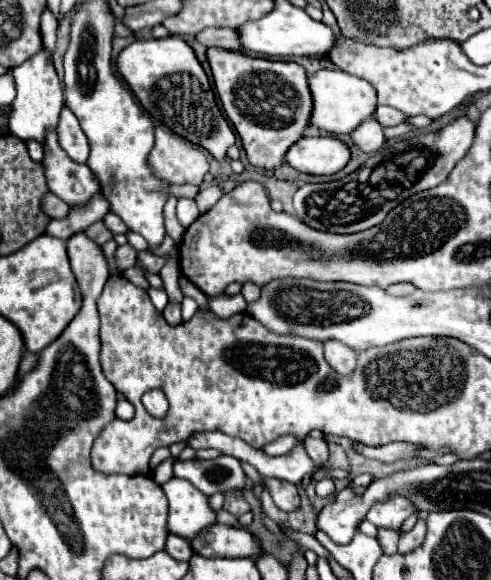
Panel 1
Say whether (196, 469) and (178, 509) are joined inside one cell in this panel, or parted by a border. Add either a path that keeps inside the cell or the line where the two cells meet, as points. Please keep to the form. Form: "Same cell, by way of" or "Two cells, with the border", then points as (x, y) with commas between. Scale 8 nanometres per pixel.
Two cells, with the border (174, 477), (182, 478), (184, 481), (190, 482), (194, 486), (194, 489), (199, 490), (199, 492), (202, 492), (206, 497), (208, 497)

